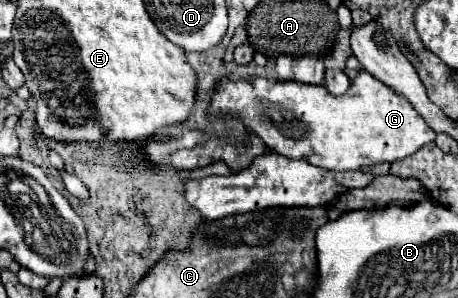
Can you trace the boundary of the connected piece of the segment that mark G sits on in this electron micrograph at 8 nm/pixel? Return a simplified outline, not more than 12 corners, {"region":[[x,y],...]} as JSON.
{"region":[[364,69],[340,97],[296,81],[222,81],[288,159],[334,171],[434,141],[410,101]]}

